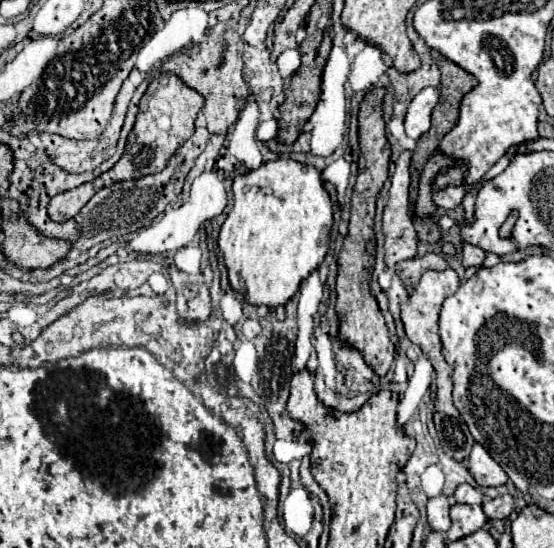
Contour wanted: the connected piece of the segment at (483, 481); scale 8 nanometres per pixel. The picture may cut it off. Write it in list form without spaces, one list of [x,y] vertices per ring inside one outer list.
[[[480,443],[472,447],[468,461],[470,461],[468,471],[480,487],[498,487],[508,481],[508,475],[504,473],[504,469],[488,455],[488,451]]]

